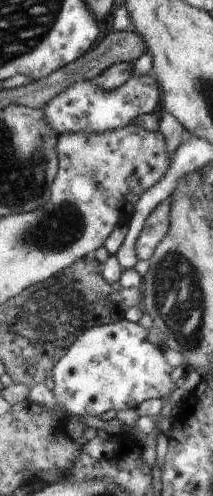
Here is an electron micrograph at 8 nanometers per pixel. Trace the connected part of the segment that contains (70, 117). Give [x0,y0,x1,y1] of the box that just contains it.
[41,74,160,135]

